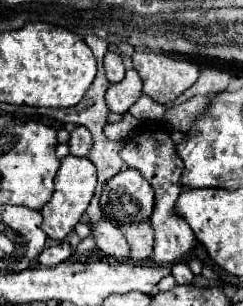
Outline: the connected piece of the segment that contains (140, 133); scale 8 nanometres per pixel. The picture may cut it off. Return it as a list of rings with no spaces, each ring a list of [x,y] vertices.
[[[143,126],[137,130],[137,134],[121,148],[121,158],[129,168],[137,168],[145,180],[153,186],[155,192],[155,208],[149,218],[153,230],[155,230],[155,246],[153,246],[153,262],[157,264],[175,264],[183,260],[191,248],[195,246],[193,230],[185,220],[181,220],[181,214],[175,212],[175,202],[181,194],[181,172],[183,172],[183,160],[175,150],[175,142],[171,140],[171,134],[165,130],[165,126]]]

